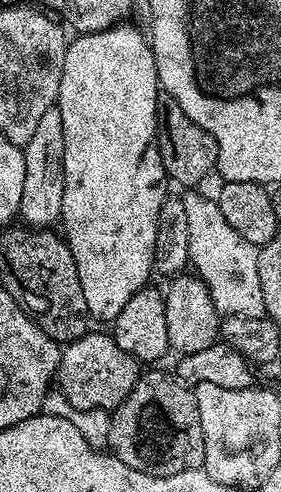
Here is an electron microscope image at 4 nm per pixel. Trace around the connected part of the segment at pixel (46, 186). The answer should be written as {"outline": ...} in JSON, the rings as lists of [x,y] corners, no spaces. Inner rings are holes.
{"outline":[[[52,107],[41,115],[37,128],[29,138],[29,143],[22,146],[25,155],[25,187],[21,190],[21,203],[18,216],[23,217],[22,224],[35,231],[47,231],[51,225],[63,216],[61,203],[65,195],[65,127],[61,123],[58,108]]]}

